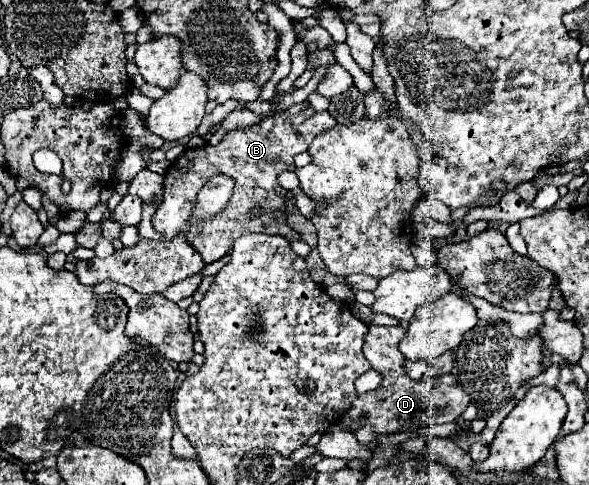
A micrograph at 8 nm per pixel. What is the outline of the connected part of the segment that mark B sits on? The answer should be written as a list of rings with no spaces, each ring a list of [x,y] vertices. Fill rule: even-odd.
[[[301,102],[281,114],[263,118],[259,124],[247,130],[227,132],[217,146],[211,146],[207,142],[199,148],[185,150],[165,172],[165,200],[153,216],[153,228],[161,232],[167,240],[183,234],[187,242],[203,256],[205,264],[221,260],[225,254],[231,252],[233,242],[249,232],[279,234],[289,242],[299,240],[299,232],[295,232],[287,224],[287,190],[279,186],[277,176],[293,164],[293,158],[299,152],[309,150],[317,134],[331,130],[335,124],[335,118],[327,110],[315,112],[309,102]],[[219,174],[235,180],[233,196],[219,214],[213,214],[207,220],[193,220],[192,207],[199,190],[209,178]],[[253,208],[261,208],[261,214],[251,216]]]

